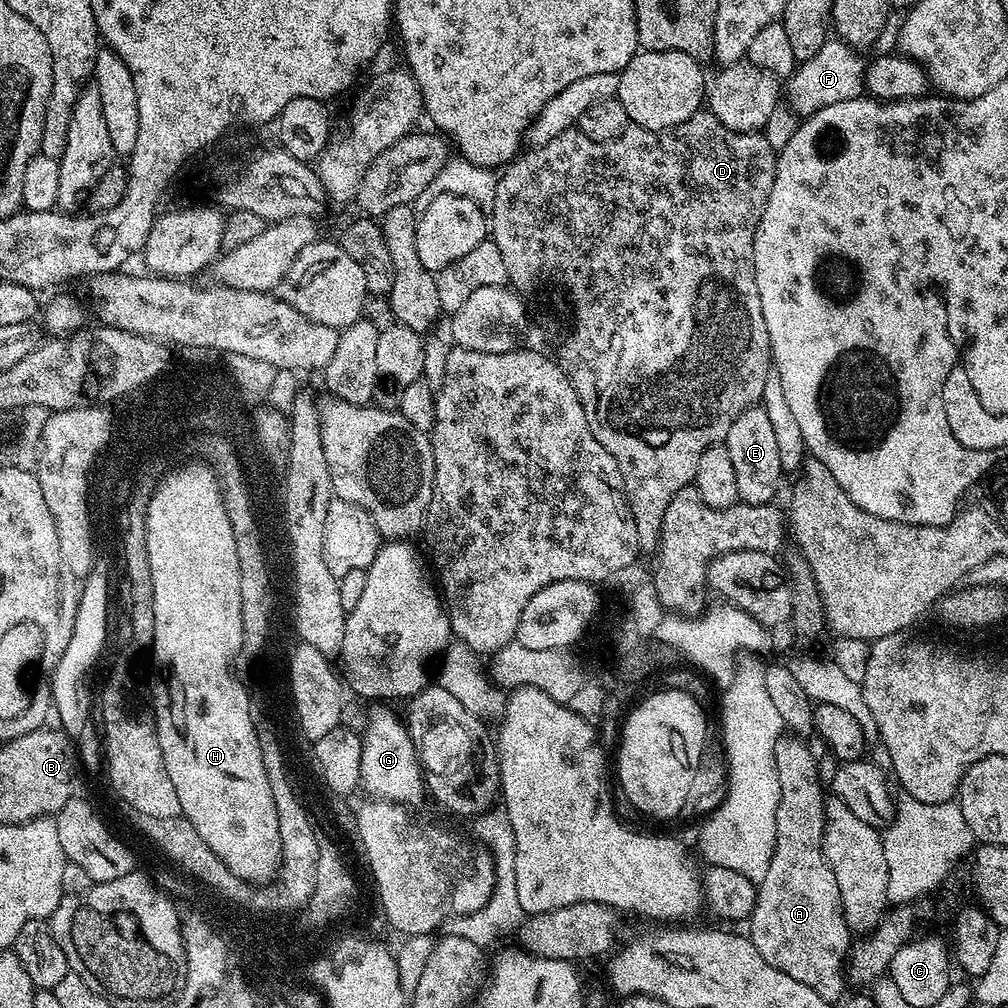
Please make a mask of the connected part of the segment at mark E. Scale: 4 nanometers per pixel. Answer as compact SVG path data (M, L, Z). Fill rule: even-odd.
M753 406L741 412L734 426L730 426L726 447L730 463L734 465L740 500L745 504L773 503L780 488L780 476L785 475L785 470L778 458L778 445L764 407Z

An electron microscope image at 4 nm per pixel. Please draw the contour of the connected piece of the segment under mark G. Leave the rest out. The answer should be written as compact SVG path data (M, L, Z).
M372 706L368 712L368 725L362 728L362 770L360 771L360 783L363 791L369 792L369 797L385 800L401 806L413 806L420 799L425 799L426 785L424 782L424 770L420 766L420 760L416 757L416 747L412 745L412 739L408 733L408 725L391 712L388 706Z

